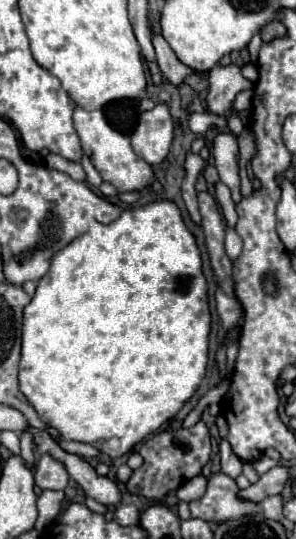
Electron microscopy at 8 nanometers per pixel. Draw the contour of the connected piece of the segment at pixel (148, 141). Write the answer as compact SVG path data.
M157 104L139 118L137 130L131 134L131 146L139 158L159 164L169 154L173 140L173 118L165 104Z

